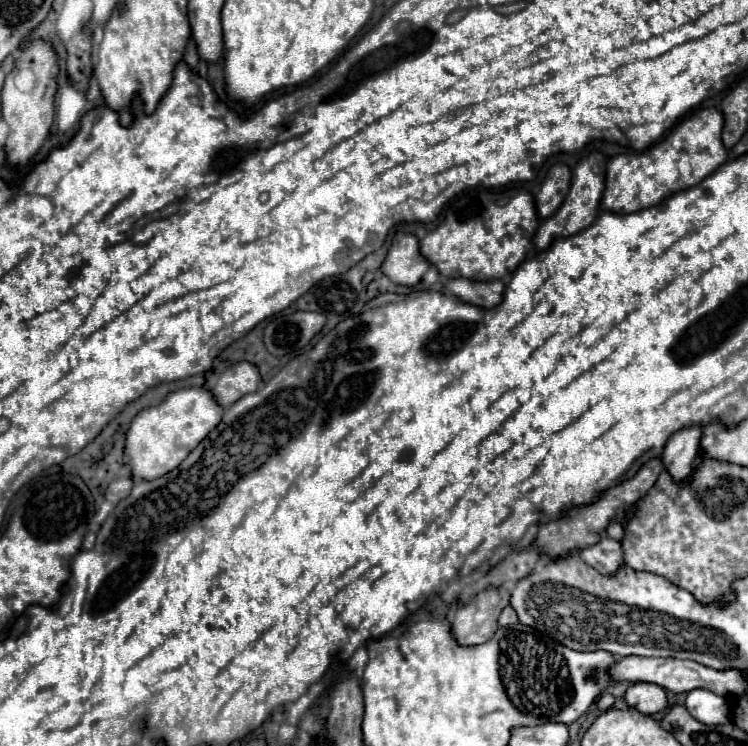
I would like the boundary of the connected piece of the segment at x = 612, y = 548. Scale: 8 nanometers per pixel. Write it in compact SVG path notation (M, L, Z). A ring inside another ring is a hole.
M606 535L600 539L600 543L582 549L578 555L602 575L614 575L620 567L624 567L622 545Z

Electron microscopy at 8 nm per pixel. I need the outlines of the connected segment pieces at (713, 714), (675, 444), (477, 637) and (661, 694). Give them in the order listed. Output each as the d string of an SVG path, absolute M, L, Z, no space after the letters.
M694 689L686 697L688 713L704 725L724 725L730 721L728 701L708 689Z
M688 427L670 437L664 447L662 463L664 469L670 473L672 481L684 481L694 467L698 457L698 441L700 441L700 427Z
M486 589L478 593L468 605L451 605L448 620L452 622L452 635L458 645L480 645L490 641L490 637L498 631L498 615L508 605L508 593L500 593L500 589Z
M654 683L630 685L624 699L630 707L636 707L644 715L654 715L654 713L660 713L668 707L666 691L660 685L654 685Z

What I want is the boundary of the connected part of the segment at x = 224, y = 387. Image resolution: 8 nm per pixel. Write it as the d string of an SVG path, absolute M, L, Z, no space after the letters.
M246 361L226 369L218 383L212 387L214 399L218 401L218 405L222 407L230 407L234 401L238 401L240 397L244 397L246 393L254 393L256 387L260 383L260 375L258 369Z

